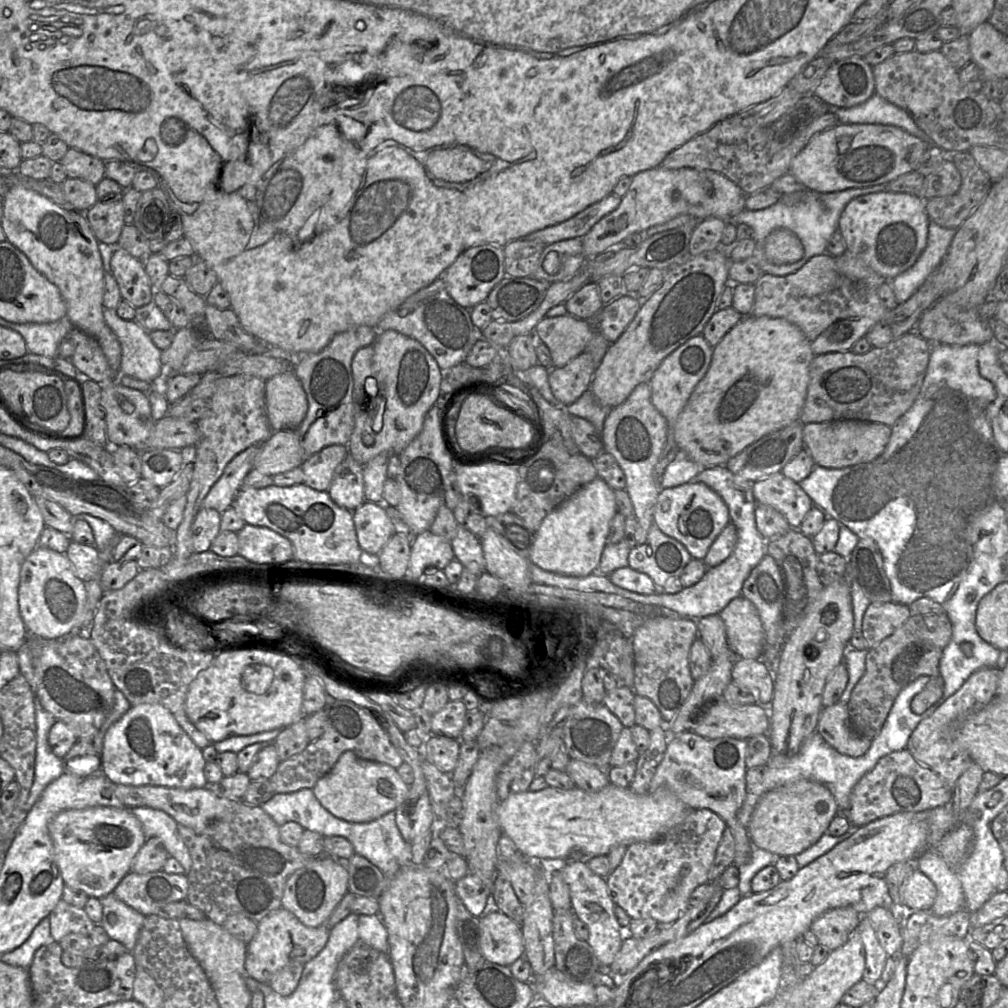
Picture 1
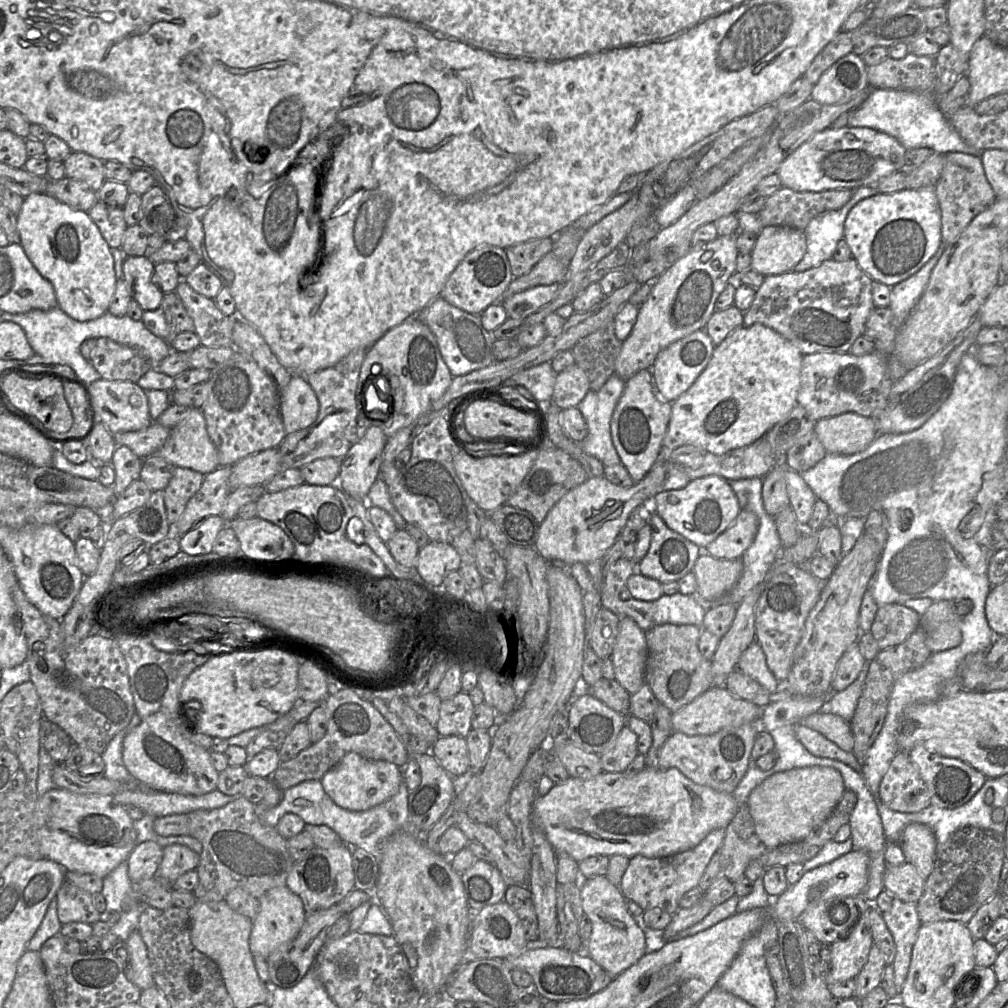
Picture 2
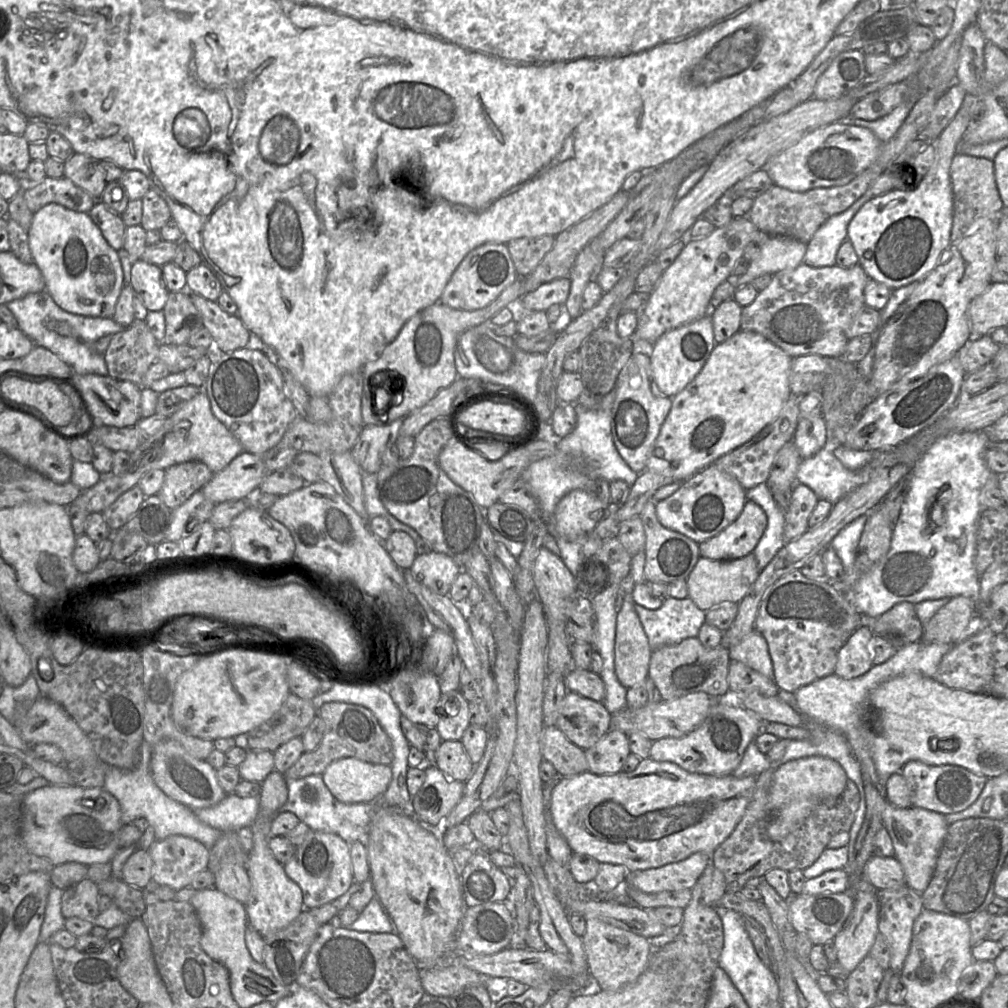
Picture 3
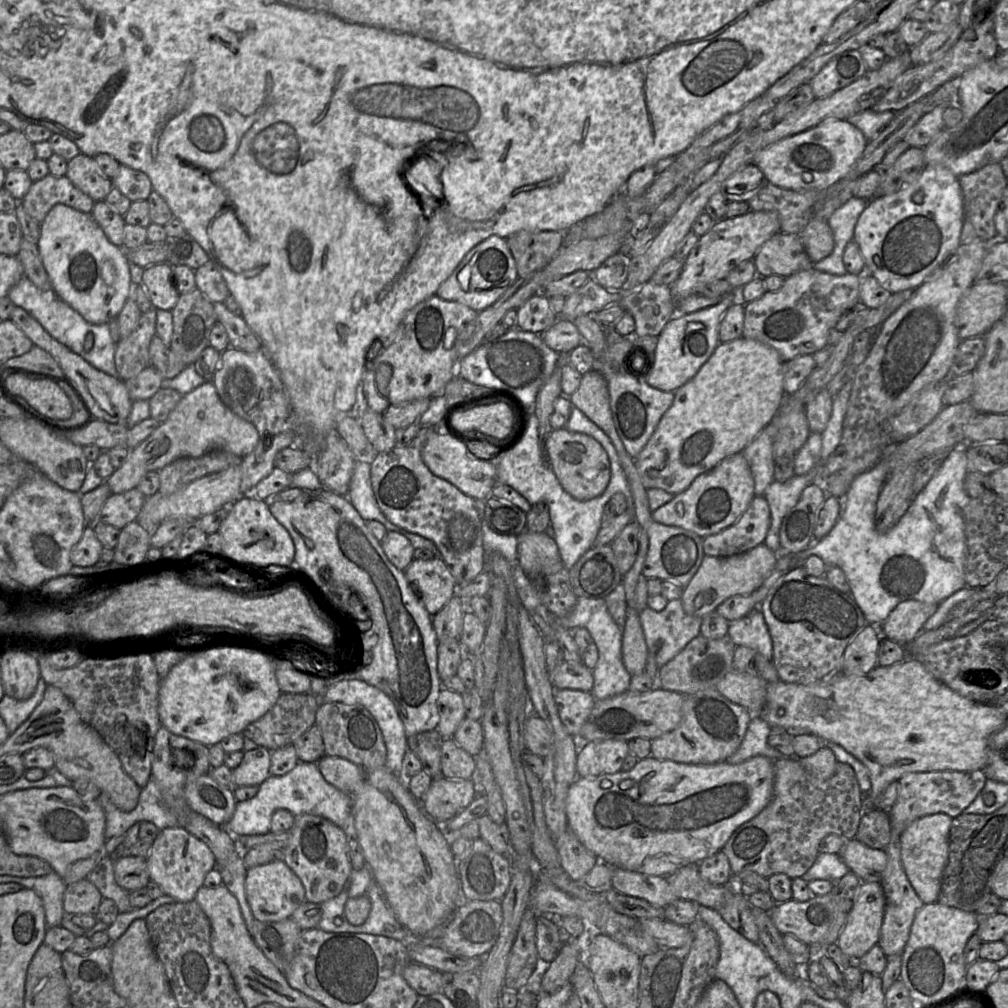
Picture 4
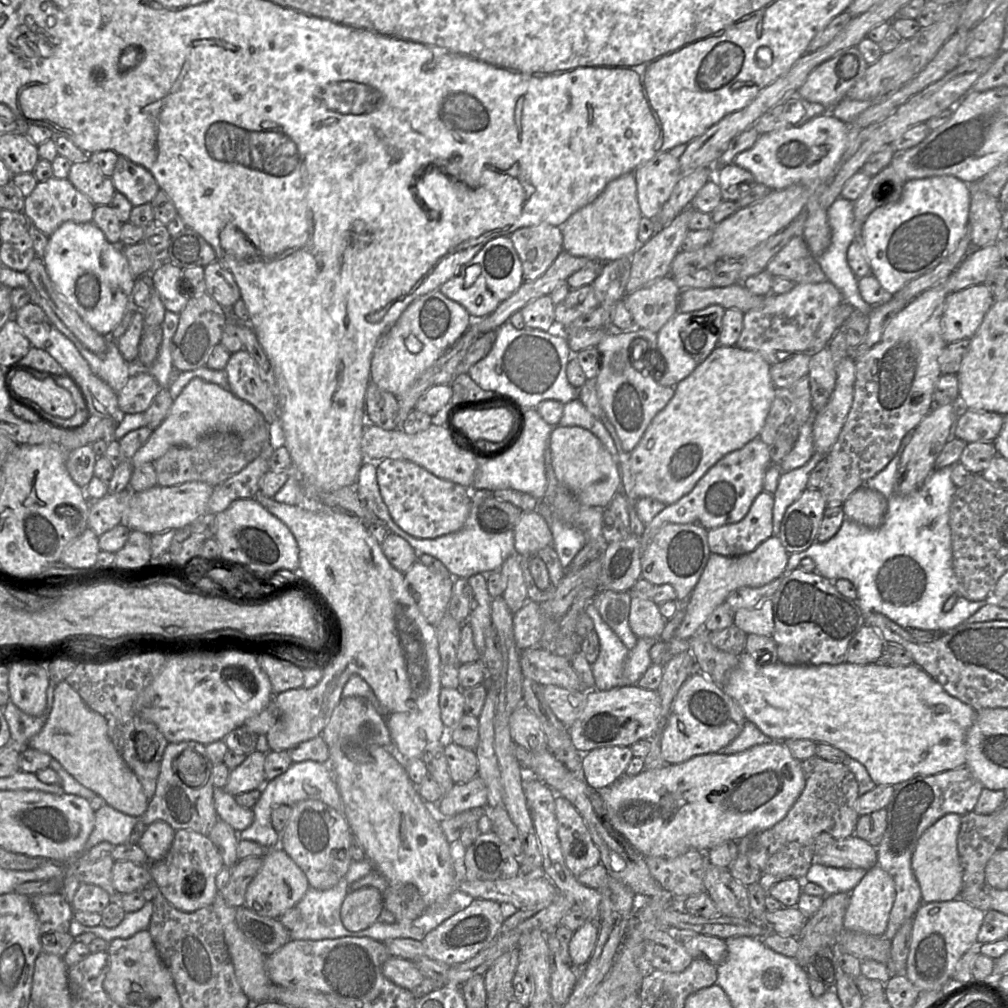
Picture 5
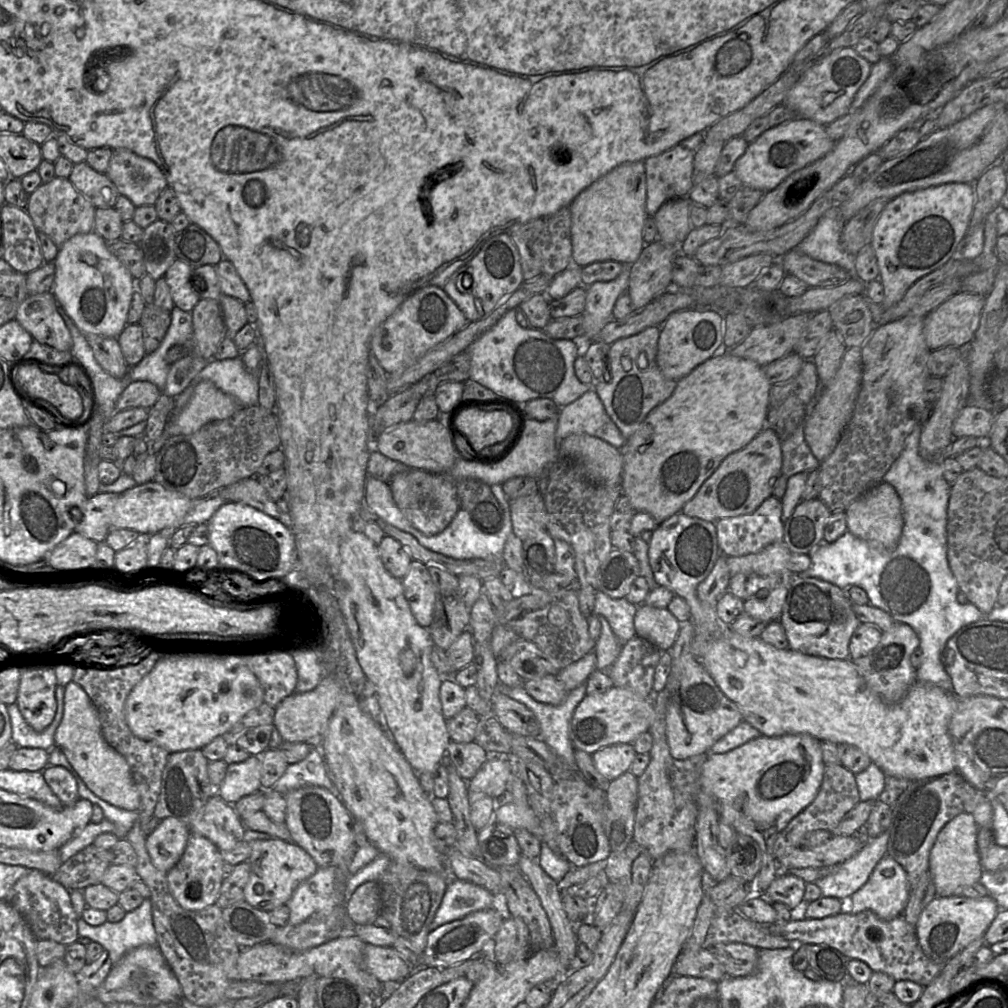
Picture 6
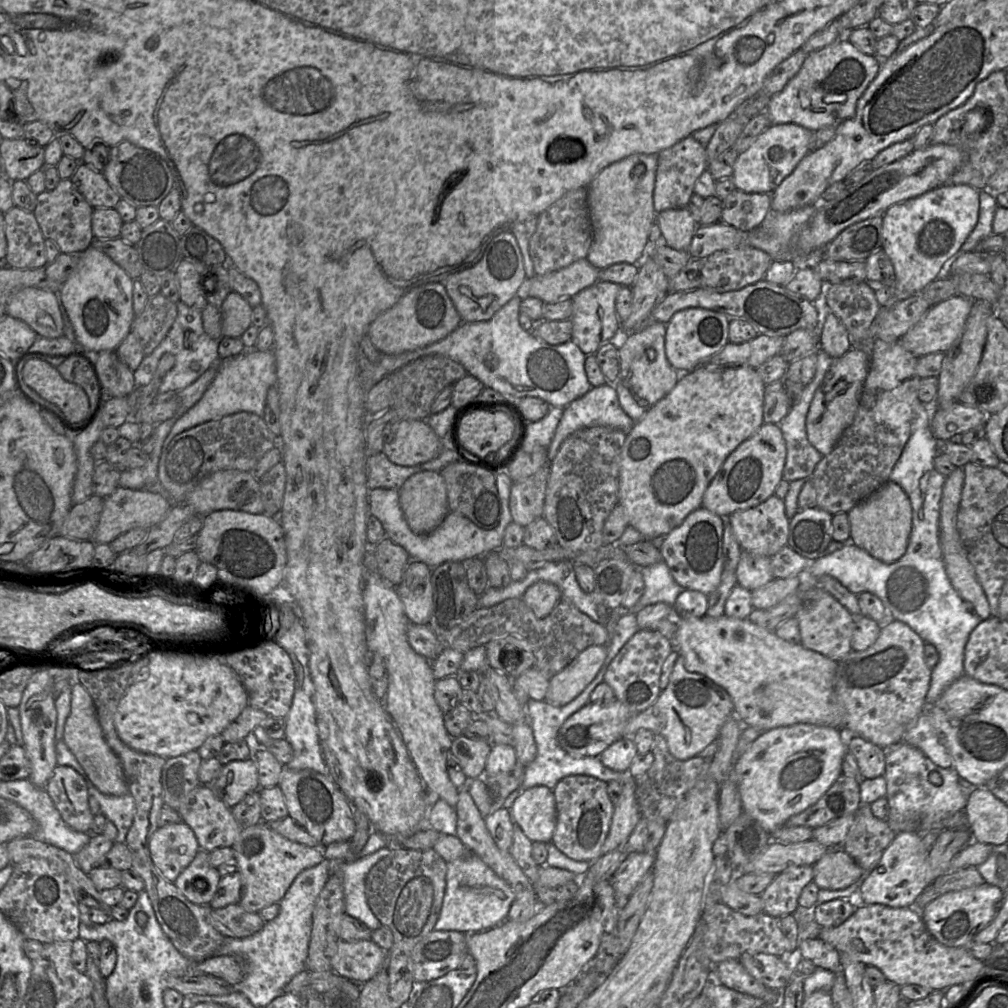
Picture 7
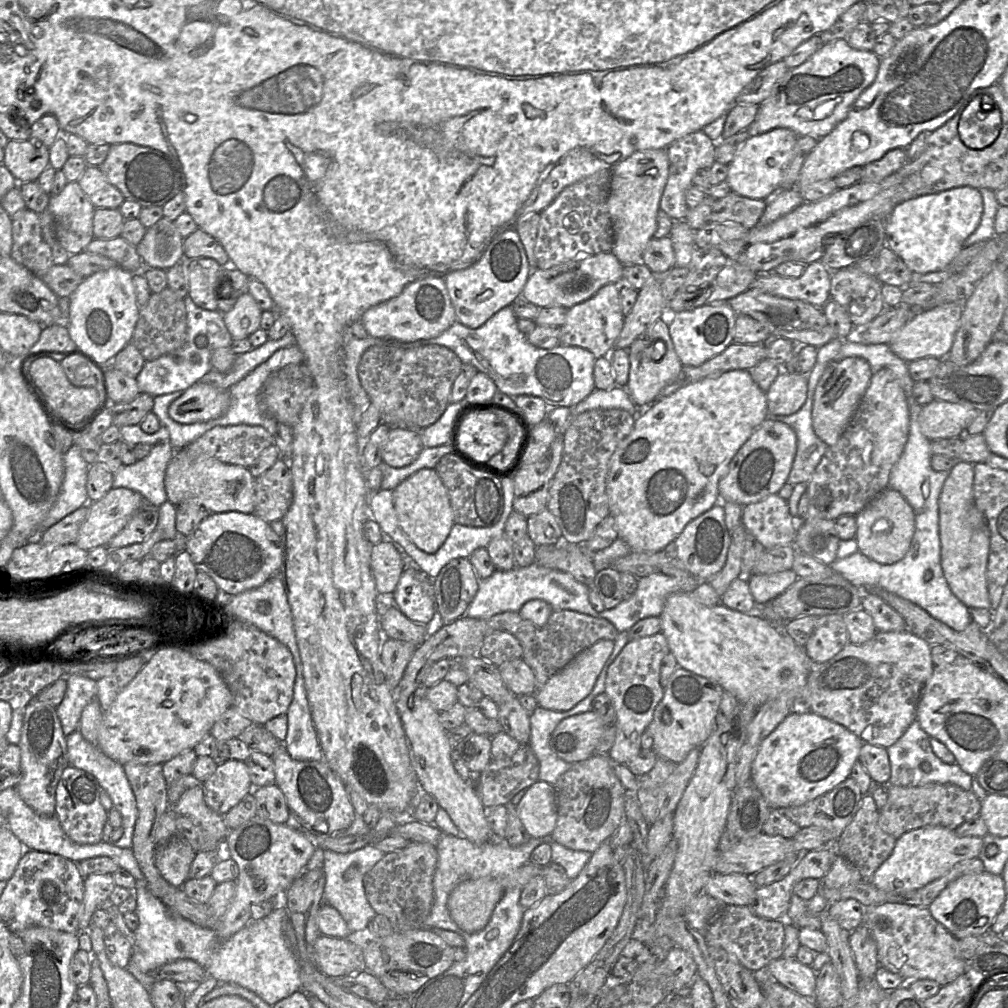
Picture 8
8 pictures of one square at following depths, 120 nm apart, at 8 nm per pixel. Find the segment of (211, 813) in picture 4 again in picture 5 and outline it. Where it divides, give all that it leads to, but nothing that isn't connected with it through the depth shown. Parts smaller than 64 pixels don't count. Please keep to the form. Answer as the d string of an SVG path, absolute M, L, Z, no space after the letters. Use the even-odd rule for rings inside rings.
M214 787L213 801L219 819L228 823L237 832L245 830L253 823L252 809L237 804L235 796L225 789Z

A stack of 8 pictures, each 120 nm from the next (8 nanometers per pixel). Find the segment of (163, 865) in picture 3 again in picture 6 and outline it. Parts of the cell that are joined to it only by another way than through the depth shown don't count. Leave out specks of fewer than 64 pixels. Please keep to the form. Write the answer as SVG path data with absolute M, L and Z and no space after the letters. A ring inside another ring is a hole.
M190 832L184 853L178 863L166 873L169 889L177 903L186 910L199 911L216 903L222 884L225 863L221 851L207 838Z

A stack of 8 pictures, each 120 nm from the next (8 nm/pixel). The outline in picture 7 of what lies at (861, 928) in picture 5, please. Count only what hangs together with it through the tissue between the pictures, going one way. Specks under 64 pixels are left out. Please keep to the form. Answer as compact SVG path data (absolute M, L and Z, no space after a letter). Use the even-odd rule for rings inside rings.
M915 832L897 833L893 841L883 852L878 865L871 872L863 876L859 892L864 904L882 904L894 908L914 906L914 901L918 895L937 877L942 875L942 870L933 870L928 863L928 852L939 833L924 832L923 835Z

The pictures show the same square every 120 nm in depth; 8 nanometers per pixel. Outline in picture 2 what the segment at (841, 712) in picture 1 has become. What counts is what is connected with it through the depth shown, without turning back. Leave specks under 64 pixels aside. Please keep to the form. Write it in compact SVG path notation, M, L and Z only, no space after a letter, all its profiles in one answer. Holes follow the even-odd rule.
M818 711L803 718L801 725L817 731L846 752L852 752L854 737L849 722L844 718L827 712Z

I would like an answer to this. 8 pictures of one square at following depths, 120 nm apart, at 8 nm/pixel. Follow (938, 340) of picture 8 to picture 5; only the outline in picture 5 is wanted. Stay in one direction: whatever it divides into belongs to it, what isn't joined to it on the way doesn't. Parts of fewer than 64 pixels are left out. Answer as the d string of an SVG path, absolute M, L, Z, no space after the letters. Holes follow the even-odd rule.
M985 284L973 285L950 293L941 318L942 334L947 344L971 339L979 329L995 299Z

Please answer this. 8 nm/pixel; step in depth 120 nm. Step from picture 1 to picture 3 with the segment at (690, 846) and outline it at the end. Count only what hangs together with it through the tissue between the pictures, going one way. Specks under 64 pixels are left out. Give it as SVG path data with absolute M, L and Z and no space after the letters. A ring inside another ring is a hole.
M696 852L679 862L627 872L625 884L645 893L691 889L710 862L710 854Z

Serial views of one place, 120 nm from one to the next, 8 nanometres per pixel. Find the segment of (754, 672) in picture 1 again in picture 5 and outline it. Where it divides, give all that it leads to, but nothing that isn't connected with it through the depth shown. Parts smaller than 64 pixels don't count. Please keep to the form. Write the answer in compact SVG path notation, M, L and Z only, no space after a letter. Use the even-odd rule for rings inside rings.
M767 598L755 608L736 610L733 624L747 635L773 636L775 622L772 599Z

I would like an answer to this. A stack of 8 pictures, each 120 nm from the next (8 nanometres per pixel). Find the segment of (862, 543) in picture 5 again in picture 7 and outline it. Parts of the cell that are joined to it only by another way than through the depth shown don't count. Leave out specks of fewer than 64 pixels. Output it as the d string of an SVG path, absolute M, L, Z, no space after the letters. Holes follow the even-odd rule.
M921 402L912 423L911 435L902 454L890 473L889 480L898 484L907 494L912 507L912 527L904 555L893 563L884 563L857 547L850 541L831 554L824 555L811 563L798 576L802 579L817 579L822 575L836 578L853 594L870 592L877 596L886 608L889 618L909 626L925 643L932 644L939 655L937 664L931 669L931 680L926 695L926 706L934 703L944 690L964 674L964 649L972 630L981 619L964 608L964 601L953 588L945 570L939 541L939 517L942 489L946 477L934 467L934 459L939 453L939 442L930 425L931 409Z

